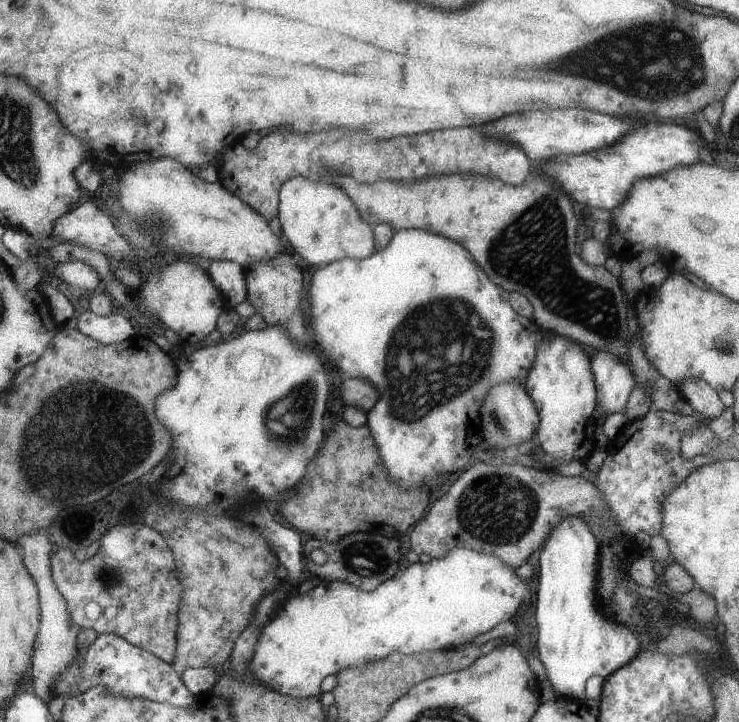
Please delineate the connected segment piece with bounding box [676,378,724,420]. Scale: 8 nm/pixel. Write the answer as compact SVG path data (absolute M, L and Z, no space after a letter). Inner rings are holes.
M687 378L677 386L680 396L693 407L695 414L703 416L709 420L721 416L723 404L717 391L713 390L709 384L699 378Z

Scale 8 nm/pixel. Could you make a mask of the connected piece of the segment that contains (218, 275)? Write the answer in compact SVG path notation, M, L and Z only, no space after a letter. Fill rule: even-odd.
M228 260L211 261L207 268L207 276L209 276L211 284L227 300L227 305L230 308L246 300L248 296L248 286L245 284L244 272L243 266Z

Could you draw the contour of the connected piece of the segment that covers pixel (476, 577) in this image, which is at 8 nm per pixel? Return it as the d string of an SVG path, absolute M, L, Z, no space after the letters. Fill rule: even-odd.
M453 548L449 550L449 554L445 554L441 560L430 559L426 564L416 562L409 564L405 571L400 576L391 576L378 584L373 590L363 591L357 586L347 584L347 582L341 582L341 580L318 581L312 585L306 585L298 591L290 594L288 599L277 609L275 616L264 624L261 628L261 634L257 638L257 645L253 650L253 658L249 660L249 670L253 674L253 679L259 679L258 682L262 683L271 690L277 691L279 694L285 696L291 696L291 698L305 698L309 696L319 697L321 690L319 684L321 680L328 674L334 674L343 670L343 668L355 668L356 666L363 666L363 664L369 664L369 662L375 662L375 660L381 660L393 652L397 654L410 655L420 653L421 651L429 651L430 649L445 649L452 646L456 649L457 646L463 646L463 644L469 644L475 636L483 632L491 630L499 622L505 622L505 620L515 621L519 616L515 616L516 613L521 615L521 608L527 604L531 596L531 590L527 586L527 582L523 582L521 578L517 578L515 570L511 570L507 564L503 564L499 558L495 556L489 556L489 554L479 554L479 552L473 552L473 550L467 550L466 548Z

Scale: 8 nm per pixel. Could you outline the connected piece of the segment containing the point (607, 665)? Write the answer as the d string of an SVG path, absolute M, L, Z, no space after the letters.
M565 516L549 530L541 550L534 560L537 560L537 590L535 592L535 624L537 627L537 640L534 649L536 656L544 668L547 680L557 697L579 700L583 703L583 684L588 677L596 674L609 676L611 672L625 666L635 654L639 652L639 642L633 636L633 631L623 624L617 624L605 618L599 612L595 602L595 584L597 581L597 566L599 566L599 541L587 526L585 520L579 516Z

